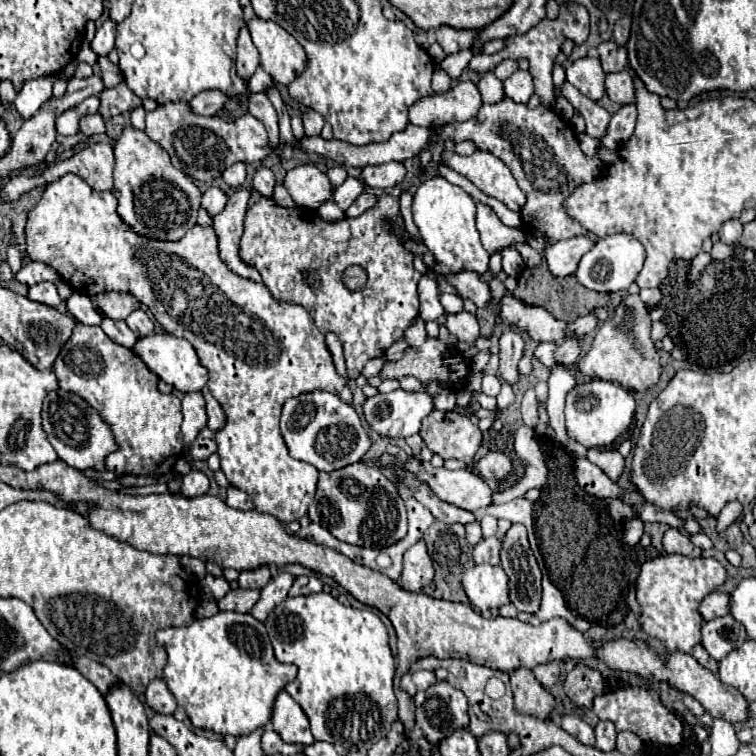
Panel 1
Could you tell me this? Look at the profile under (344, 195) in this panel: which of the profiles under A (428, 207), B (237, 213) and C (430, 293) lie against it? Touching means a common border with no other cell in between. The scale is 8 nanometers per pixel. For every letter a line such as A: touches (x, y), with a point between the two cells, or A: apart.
A: apart
B: apart
C: apart

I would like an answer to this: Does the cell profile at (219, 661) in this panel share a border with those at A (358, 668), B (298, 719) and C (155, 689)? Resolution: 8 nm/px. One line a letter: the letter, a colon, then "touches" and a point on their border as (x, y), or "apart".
A: touches (276, 657)
B: touches (273, 707)
C: touches (170, 691)

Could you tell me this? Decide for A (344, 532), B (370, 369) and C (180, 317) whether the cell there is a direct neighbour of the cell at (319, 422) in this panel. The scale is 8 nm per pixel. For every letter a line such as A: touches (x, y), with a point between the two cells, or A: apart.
A: touches (339, 468)
B: apart
C: touches (280, 429)

